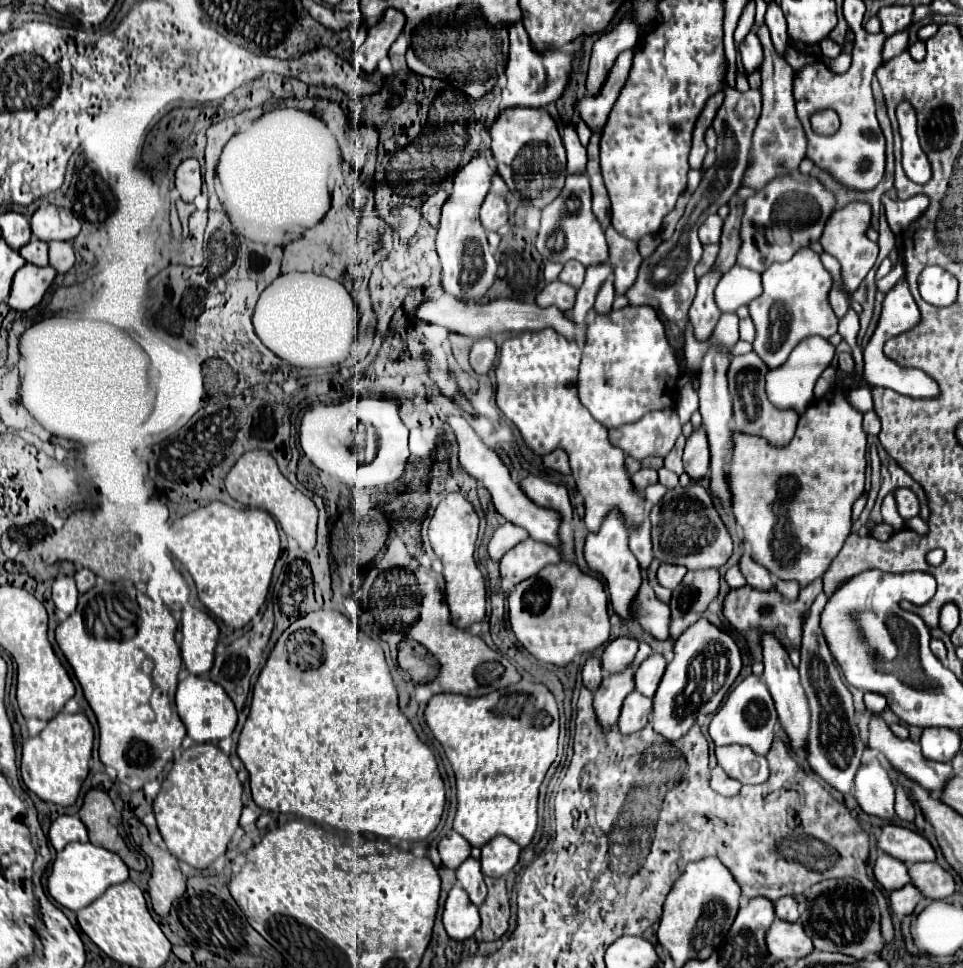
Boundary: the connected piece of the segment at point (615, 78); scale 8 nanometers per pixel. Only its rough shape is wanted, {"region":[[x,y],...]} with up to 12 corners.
{"region":[[624,51],[598,95],[576,101],[580,119],[600,133],[628,77],[632,53]]}

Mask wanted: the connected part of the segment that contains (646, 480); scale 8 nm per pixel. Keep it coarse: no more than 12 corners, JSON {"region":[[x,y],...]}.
{"region":[[640,469],[632,475],[636,489],[646,489],[658,481],[654,469]]}

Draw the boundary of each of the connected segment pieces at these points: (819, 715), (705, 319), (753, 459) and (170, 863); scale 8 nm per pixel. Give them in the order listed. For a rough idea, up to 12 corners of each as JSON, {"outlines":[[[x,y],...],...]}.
{"outlines":[[[826,595],[802,625],[808,763],[850,793],[864,743],[852,693],[820,629]],[[720,271],[698,279],[690,307],[696,339],[706,339],[722,311],[714,301]],[[842,387],[786,447],[734,433],[732,513],[752,557],[822,577],[864,493]],[[130,819],[130,833],[152,859],[148,893],[152,909],[168,917],[172,901],[186,893],[178,859],[148,839]]]}

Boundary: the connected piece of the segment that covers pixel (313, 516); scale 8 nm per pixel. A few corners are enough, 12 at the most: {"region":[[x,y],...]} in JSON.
{"region":[[248,451],[224,479],[228,493],[274,515],[304,551],[318,509],[268,451]]}

